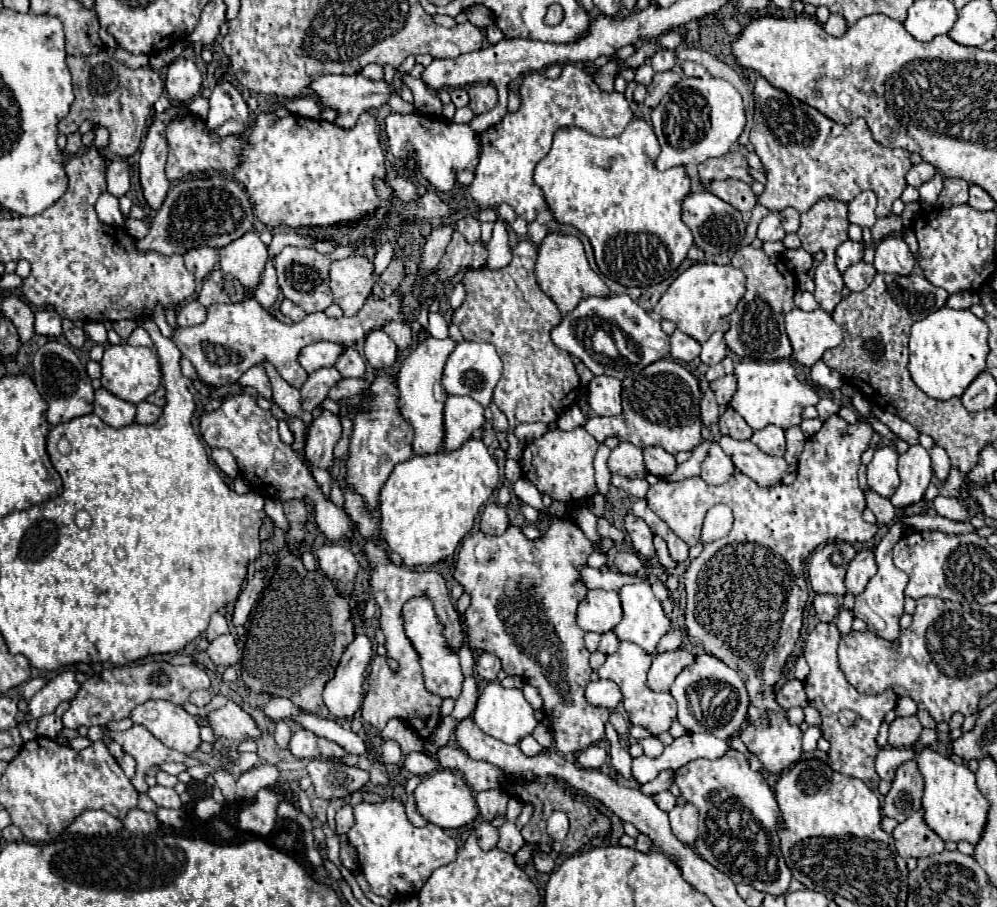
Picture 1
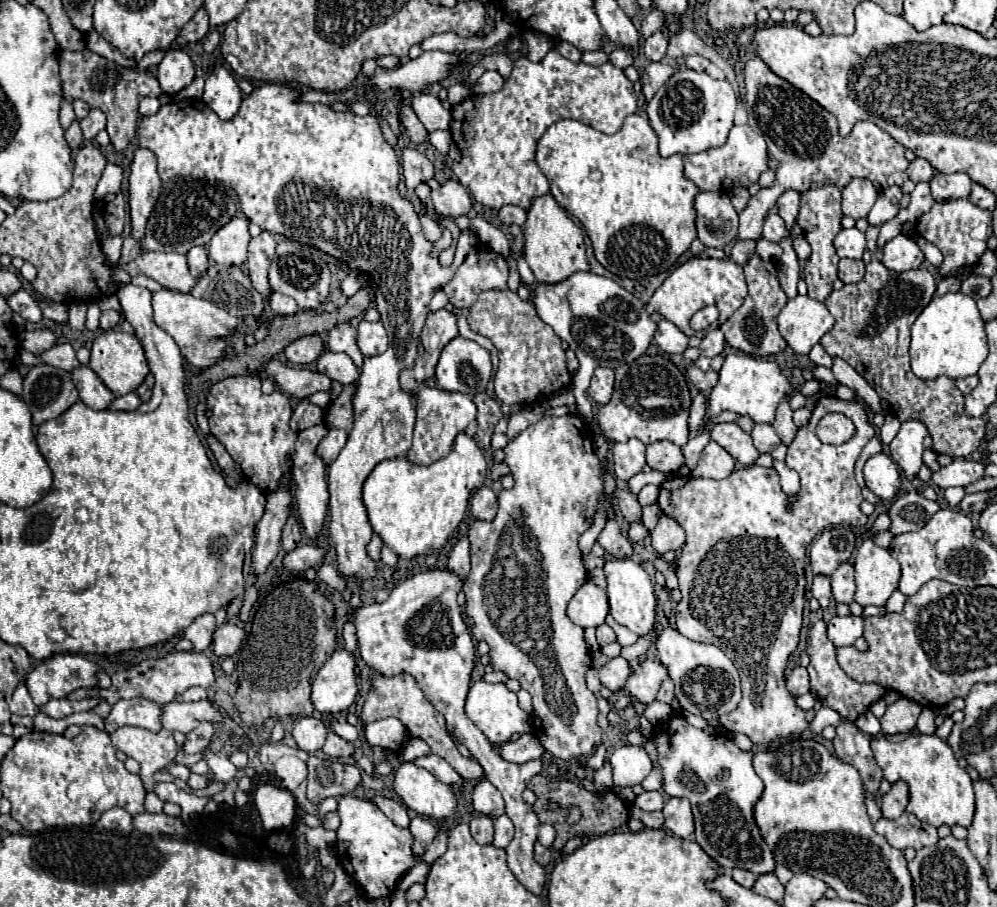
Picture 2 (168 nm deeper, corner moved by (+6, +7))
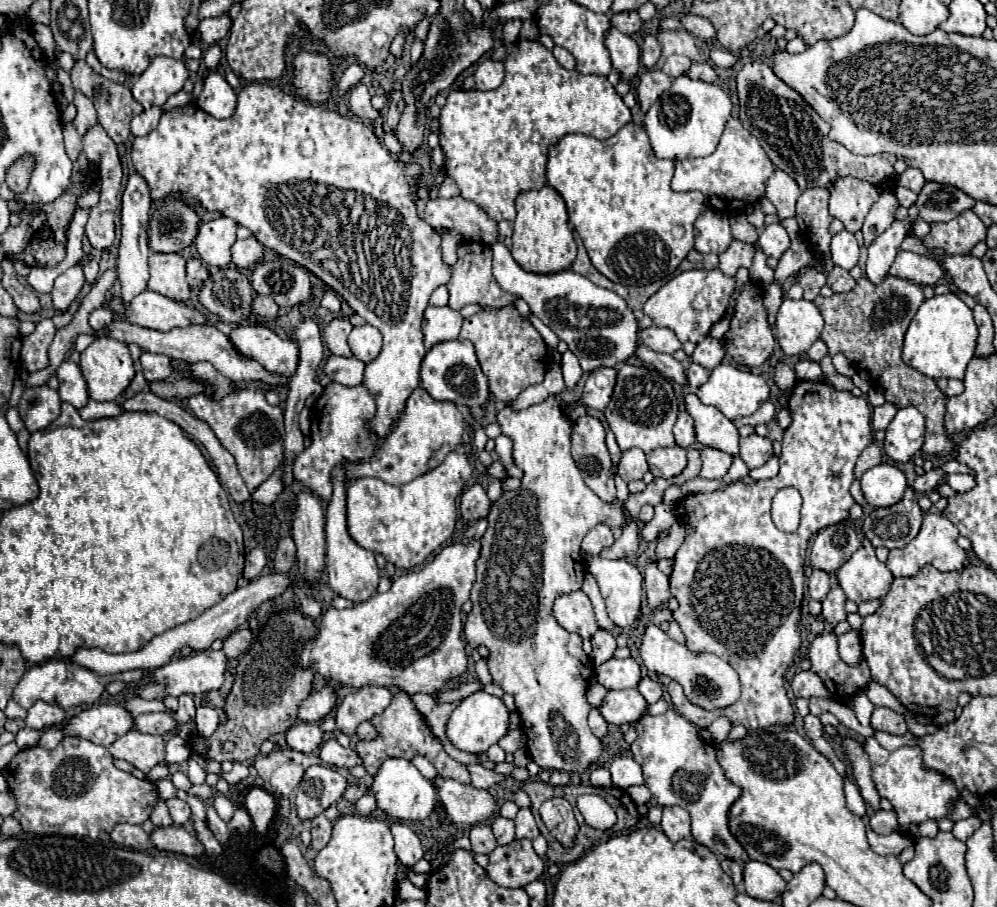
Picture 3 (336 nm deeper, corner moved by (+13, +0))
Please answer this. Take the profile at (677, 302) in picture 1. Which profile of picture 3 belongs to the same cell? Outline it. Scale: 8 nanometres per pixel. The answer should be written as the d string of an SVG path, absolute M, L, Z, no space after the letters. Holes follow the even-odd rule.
M690 269L674 279L670 279L664 287L660 287L643 306L643 312L652 317L654 325L666 327L676 333L676 337L686 343L700 343L708 337L714 323L718 323L730 305L730 297L736 289L736 279L724 275L716 269Z

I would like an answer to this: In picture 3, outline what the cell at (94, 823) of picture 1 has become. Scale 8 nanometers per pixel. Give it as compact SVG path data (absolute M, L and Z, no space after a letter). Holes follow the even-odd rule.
M118 823L112 833L110 833L112 841L128 847L128 849L136 849L136 851L148 851L150 843L148 843L148 833L142 831L142 827L138 825L128 825L128 823Z

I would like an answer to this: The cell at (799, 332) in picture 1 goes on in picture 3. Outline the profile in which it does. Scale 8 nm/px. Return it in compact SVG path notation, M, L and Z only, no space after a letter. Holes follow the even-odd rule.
M784 297L776 315L774 337L786 355L802 355L820 337L822 327L822 313L812 301L792 301Z

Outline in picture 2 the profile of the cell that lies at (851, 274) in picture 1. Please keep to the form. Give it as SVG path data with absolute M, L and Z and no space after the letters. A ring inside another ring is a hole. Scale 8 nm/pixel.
M843 258L839 262L839 280L843 284L855 284L865 276L865 264L863 260L851 260L851 258Z

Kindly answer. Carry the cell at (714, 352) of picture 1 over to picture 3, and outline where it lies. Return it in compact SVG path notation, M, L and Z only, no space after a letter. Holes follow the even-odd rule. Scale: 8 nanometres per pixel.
M708 335L702 343L696 345L696 351L692 353L692 361L694 363L700 363L706 369L714 369L722 361L724 353L726 353L724 343Z

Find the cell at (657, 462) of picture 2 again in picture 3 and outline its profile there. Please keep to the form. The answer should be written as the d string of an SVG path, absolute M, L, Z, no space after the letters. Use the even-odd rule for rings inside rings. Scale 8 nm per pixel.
M670 447L670 449L654 449L652 453L646 455L650 473L654 477L676 477L684 471L686 467L686 449L682 447Z

